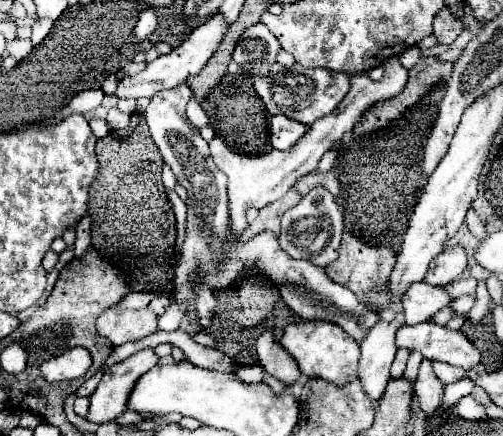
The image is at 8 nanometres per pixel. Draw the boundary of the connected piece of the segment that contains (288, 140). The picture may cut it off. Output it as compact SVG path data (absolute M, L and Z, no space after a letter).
M275 115L269 121L269 133L271 133L269 143L271 143L273 149L287 151L289 147L293 147L305 135L305 129L309 129L309 127L299 125L297 121L287 119L285 115Z

